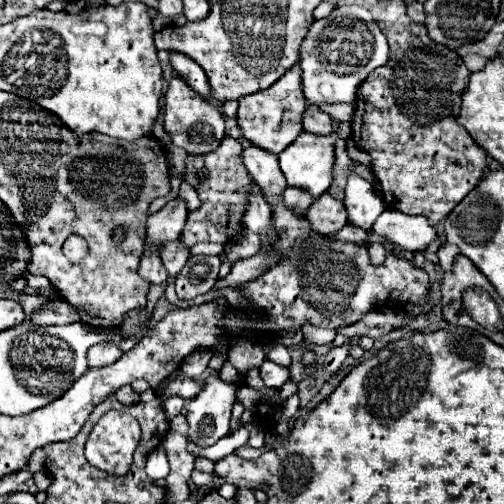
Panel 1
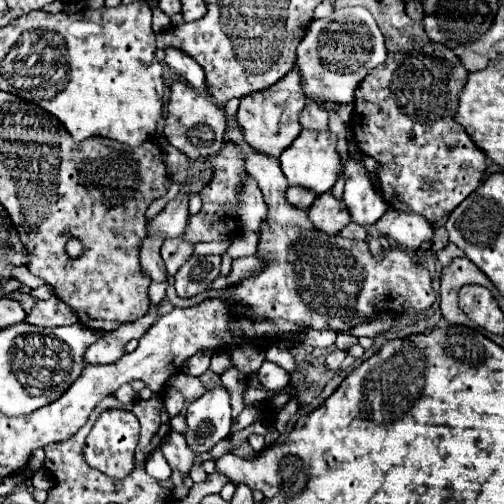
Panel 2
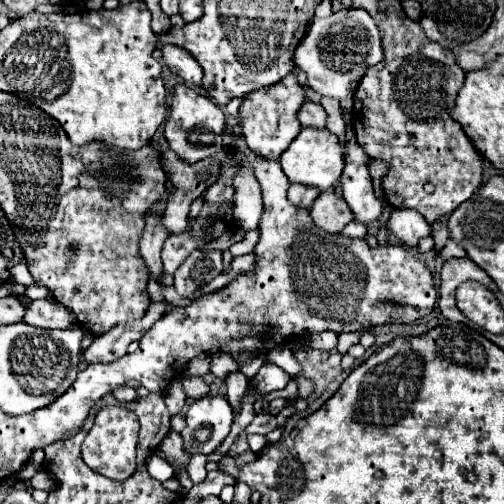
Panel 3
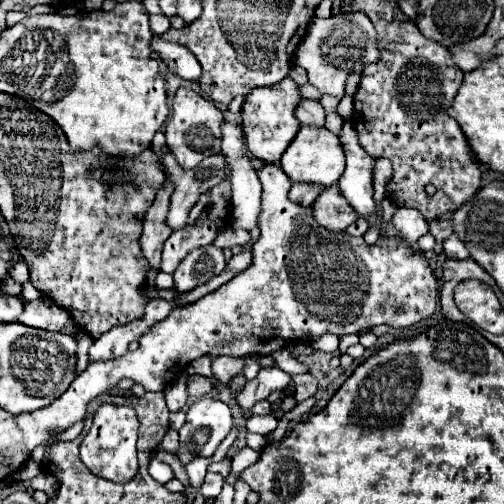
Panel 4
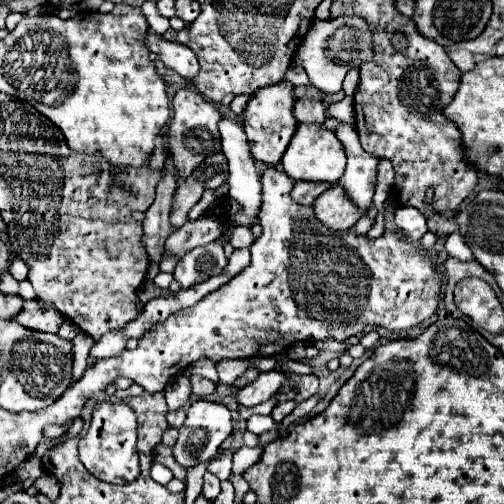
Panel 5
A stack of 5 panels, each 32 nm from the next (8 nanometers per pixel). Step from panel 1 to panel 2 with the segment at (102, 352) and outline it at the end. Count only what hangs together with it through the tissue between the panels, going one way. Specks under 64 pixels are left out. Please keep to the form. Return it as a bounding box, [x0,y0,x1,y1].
[84,306,156,364]

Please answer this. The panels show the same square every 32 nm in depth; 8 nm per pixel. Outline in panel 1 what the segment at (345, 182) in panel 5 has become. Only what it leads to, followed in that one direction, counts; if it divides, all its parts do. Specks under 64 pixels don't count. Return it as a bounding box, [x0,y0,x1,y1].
[344,174,386,230]

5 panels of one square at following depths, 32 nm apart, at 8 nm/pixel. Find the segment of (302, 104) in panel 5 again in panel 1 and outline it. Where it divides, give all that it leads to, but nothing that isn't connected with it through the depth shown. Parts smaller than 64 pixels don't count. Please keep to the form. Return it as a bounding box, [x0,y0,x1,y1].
[302,108,332,136]

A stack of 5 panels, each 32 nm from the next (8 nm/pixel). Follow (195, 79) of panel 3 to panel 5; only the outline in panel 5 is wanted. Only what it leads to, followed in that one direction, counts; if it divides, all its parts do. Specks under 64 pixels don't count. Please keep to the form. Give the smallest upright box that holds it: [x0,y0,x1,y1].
[146,32,200,80]

